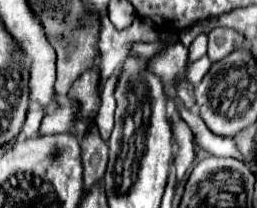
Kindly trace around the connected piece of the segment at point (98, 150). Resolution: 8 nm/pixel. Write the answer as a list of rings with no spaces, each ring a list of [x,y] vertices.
[[[94,127],[94,133],[90,137],[80,139],[80,147],[84,153],[84,187],[86,191],[94,185],[94,181],[102,181],[106,163],[108,163],[108,145],[100,137],[98,127]]]

